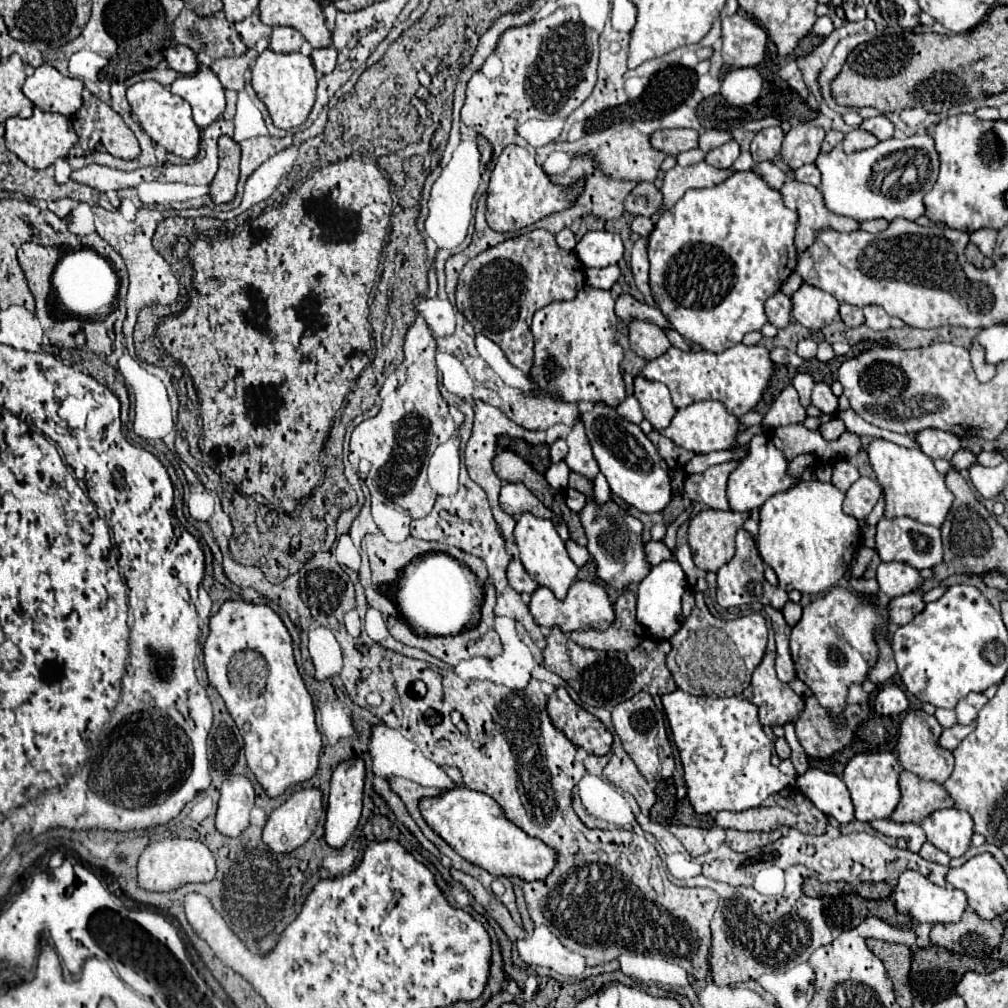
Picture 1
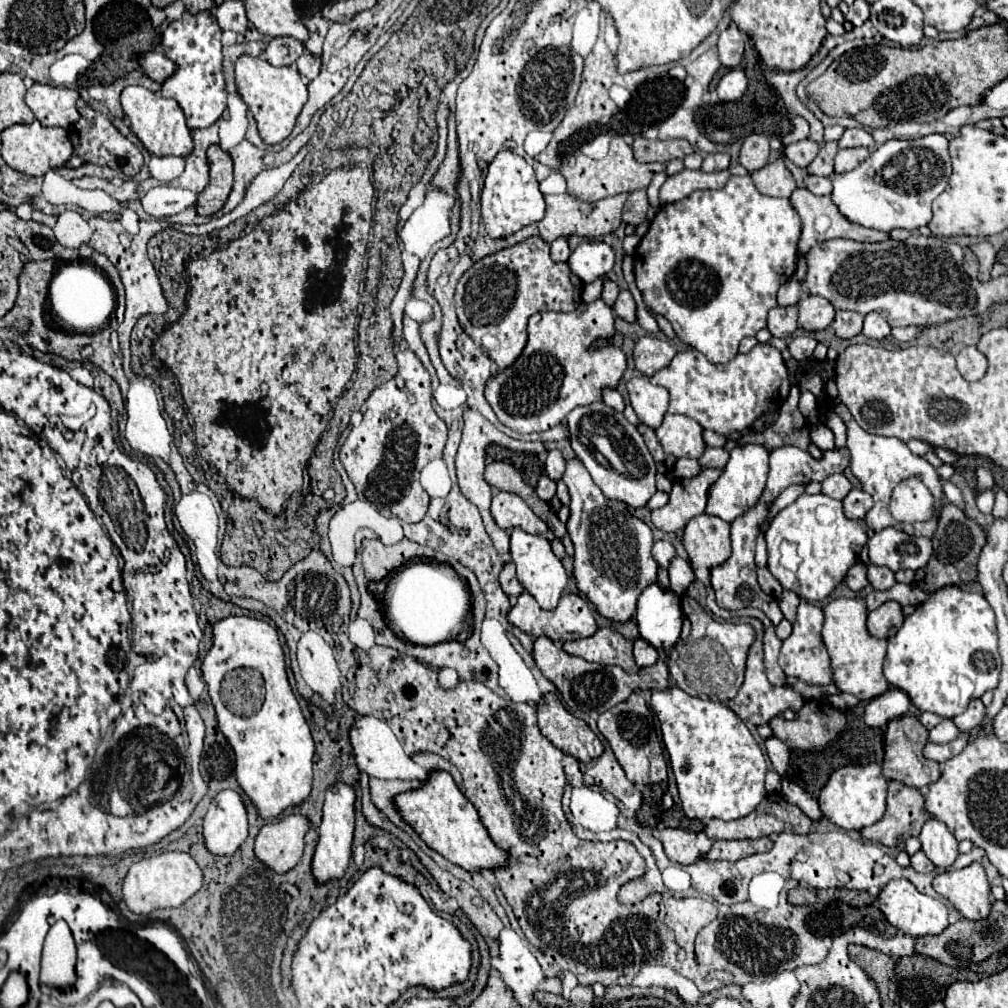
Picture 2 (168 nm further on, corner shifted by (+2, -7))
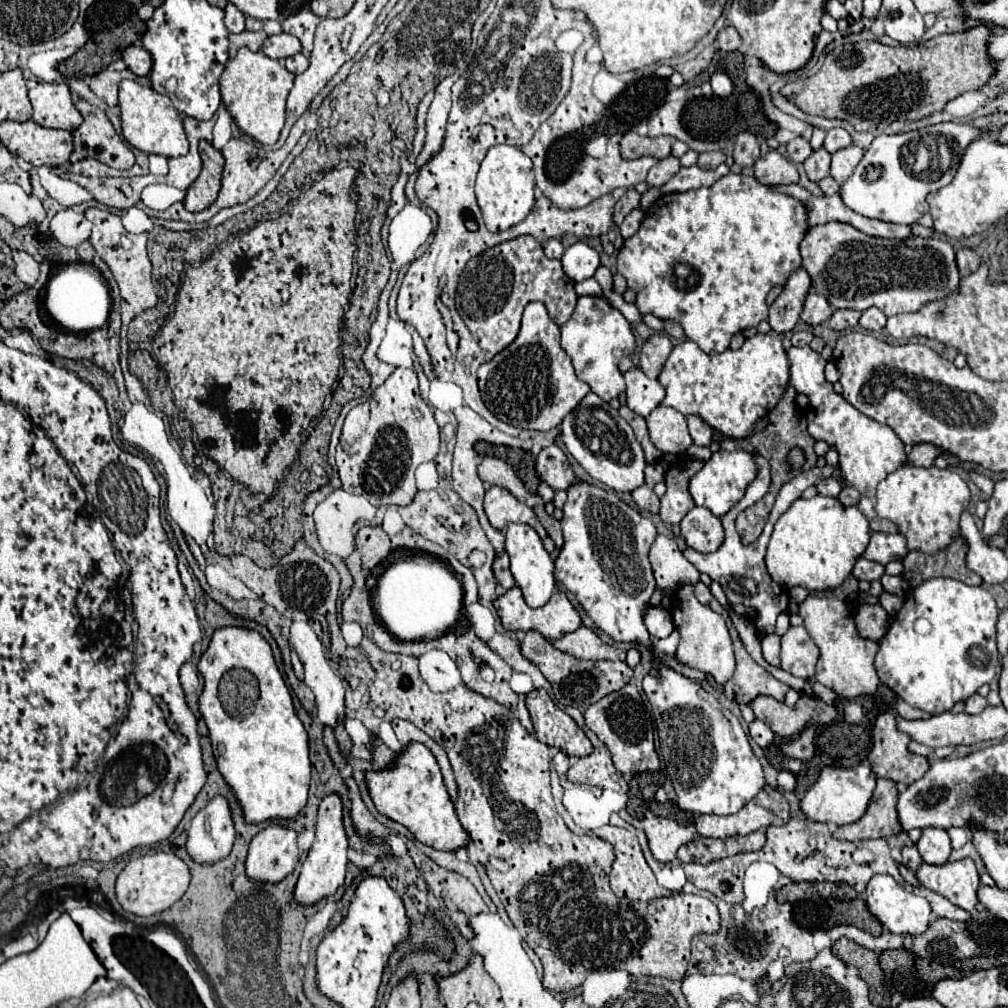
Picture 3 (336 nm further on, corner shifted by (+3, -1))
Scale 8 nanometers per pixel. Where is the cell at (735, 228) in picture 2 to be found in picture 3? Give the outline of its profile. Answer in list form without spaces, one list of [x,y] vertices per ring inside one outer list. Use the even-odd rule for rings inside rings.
[[[728,173],[726,177],[722,177],[720,181],[716,181],[716,185],[712,187],[700,187],[688,193],[670,193],[670,195],[662,195],[658,197],[644,213],[644,221],[638,229],[636,235],[632,235],[630,239],[624,241],[624,249],[618,253],[618,273],[622,277],[626,277],[628,287],[632,291],[636,291],[636,307],[640,313],[652,313],[660,319],[670,319],[682,325],[686,339],[694,341],[704,353],[708,355],[718,355],[724,353],[730,347],[730,339],[750,327],[756,327],[762,319],[768,317],[768,305],[766,305],[766,295],[774,285],[784,285],[786,279],[802,265],[800,259],[800,241],[808,231],[808,221],[806,221],[806,209],[800,201],[796,201],[794,197],[774,191],[772,187],[766,187],[762,183],[758,183],[754,177],[746,177],[742,173]]]

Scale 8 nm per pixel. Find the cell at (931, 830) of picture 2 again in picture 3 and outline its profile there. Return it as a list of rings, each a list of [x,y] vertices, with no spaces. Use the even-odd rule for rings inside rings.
[[[926,827],[922,829],[922,837],[916,843],[920,849],[920,855],[930,865],[942,865],[950,857],[950,837],[944,829],[938,827]]]

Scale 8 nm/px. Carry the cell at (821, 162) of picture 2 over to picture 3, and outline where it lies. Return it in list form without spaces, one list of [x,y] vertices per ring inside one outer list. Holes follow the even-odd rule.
[[[820,147],[804,161],[804,167],[806,167],[806,175],[812,181],[820,181],[828,177],[830,175],[830,153],[824,147]]]

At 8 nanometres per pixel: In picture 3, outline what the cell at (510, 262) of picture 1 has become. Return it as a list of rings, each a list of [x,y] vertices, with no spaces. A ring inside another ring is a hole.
[[[530,235],[504,241],[482,255],[472,257],[462,271],[456,289],[456,309],[462,321],[480,347],[492,355],[500,353],[516,339],[522,311],[530,301],[544,303],[558,325],[564,325],[572,317],[578,301],[574,281],[564,273],[562,263],[558,259],[548,259],[542,243]]]

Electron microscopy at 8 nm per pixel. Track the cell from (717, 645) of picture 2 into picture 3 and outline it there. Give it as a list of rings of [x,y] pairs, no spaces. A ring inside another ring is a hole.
[[[684,585],[674,593],[672,617],[680,631],[680,645],[676,651],[676,659],[688,667],[694,667],[712,675],[716,683],[724,685],[732,677],[736,663],[734,663],[734,645],[732,645],[732,639],[730,639],[730,633],[722,615],[698,603],[694,597],[694,587]]]

